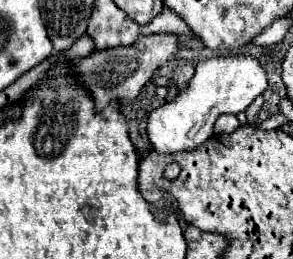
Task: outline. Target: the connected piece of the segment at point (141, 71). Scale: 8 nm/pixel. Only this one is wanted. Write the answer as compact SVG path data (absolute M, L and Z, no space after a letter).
M152 33L148 37L140 37L136 43L128 47L94 51L92 55L80 59L74 71L82 79L82 85L86 85L86 89L92 93L96 101L96 111L100 111L110 101L114 101L114 97L118 101L134 101L140 89L154 77L154 73L168 61L174 61L180 51L182 37L178 37L176 33Z

